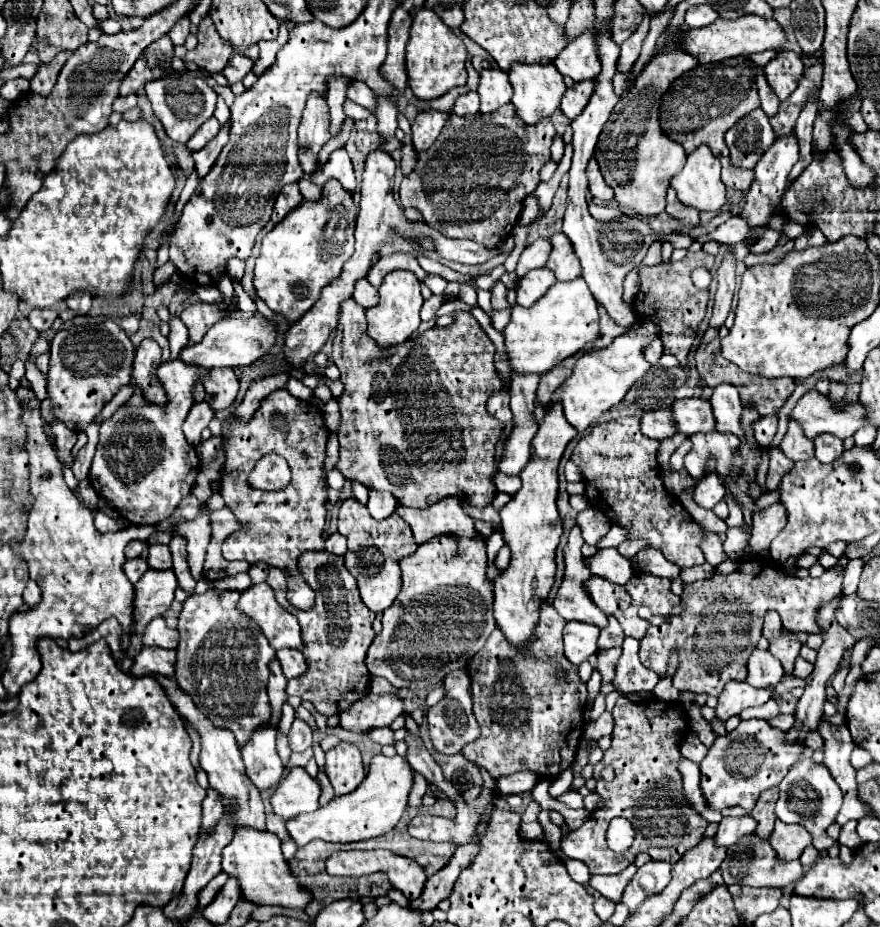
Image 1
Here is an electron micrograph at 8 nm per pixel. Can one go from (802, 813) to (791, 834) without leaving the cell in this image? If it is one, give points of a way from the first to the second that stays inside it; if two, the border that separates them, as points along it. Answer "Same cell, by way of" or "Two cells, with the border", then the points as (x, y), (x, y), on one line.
Two cells, with the border (777, 819), (784, 823), (801, 823), (805, 825), (806, 829), (809, 829), (809, 832), (812, 834), (812, 846)

